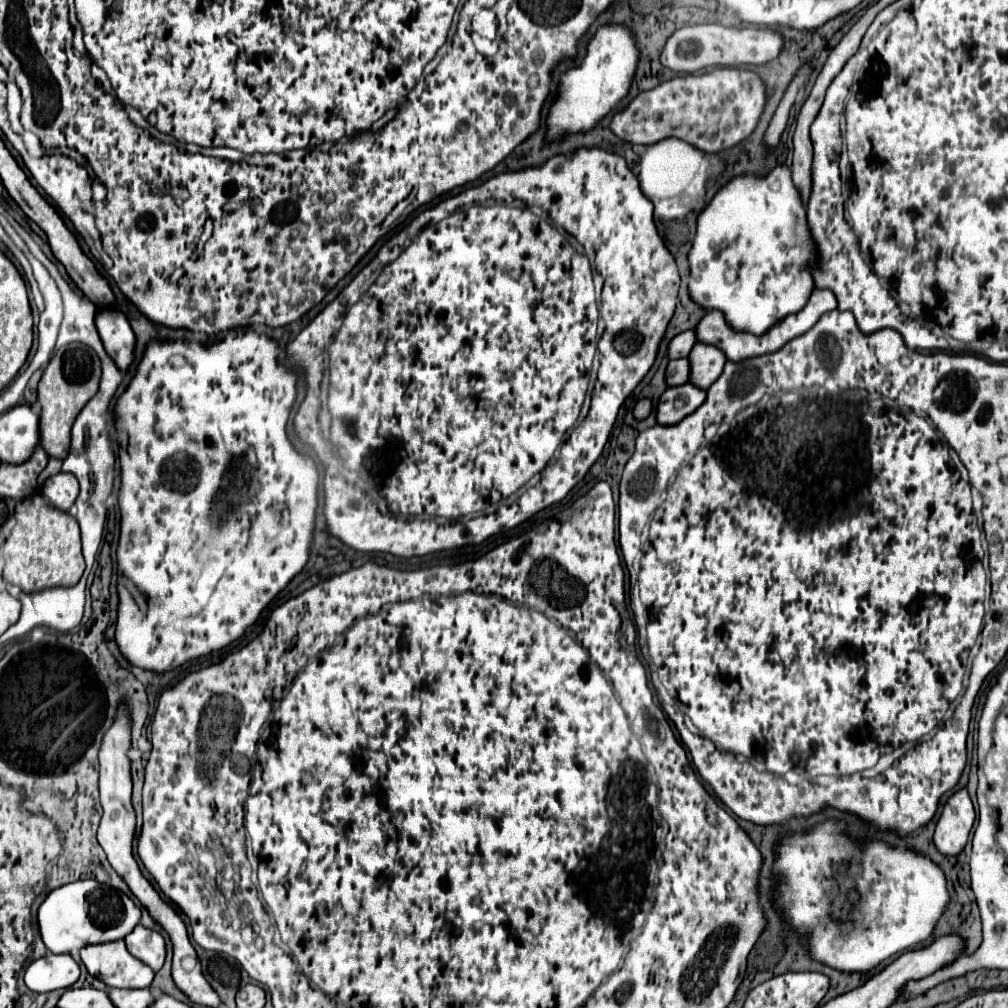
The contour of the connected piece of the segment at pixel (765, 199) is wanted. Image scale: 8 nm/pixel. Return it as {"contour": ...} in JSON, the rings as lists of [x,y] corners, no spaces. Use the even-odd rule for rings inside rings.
{"contour":[[[777,166],[765,178],[737,176],[723,186],[711,204],[697,218],[697,236],[689,252],[691,264],[691,298],[709,308],[721,310],[727,322],[735,330],[751,334],[767,332],[781,318],[799,312],[815,288],[811,266],[815,262],[815,244],[807,228],[805,208],[799,200],[799,192],[791,182],[791,174],[785,166]]]}

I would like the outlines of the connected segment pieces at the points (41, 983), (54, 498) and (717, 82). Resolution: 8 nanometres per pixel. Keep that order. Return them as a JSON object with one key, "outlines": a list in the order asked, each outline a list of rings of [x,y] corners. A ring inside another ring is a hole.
{"outlines":[[[[47,952],[27,968],[25,984],[33,992],[51,992],[73,986],[79,980],[79,974],[79,964],[71,958],[71,954]]],[[[59,472],[59,474],[51,476],[43,486],[43,496],[49,498],[49,502],[55,508],[65,510],[65,512],[71,510],[73,502],[77,500],[77,494],[79,494],[77,478],[67,472]]],[[[719,68],[703,76],[679,76],[637,94],[625,110],[611,118],[609,128],[631,144],[655,144],[663,138],[691,142],[705,152],[719,152],[745,140],[765,108],[765,86],[757,74],[741,68]]]]}

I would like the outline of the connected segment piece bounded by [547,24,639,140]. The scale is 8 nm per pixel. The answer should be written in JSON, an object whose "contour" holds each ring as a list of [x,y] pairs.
{"contour":[[[601,26],[593,40],[589,42],[587,58],[581,66],[573,66],[563,78],[559,86],[559,98],[553,102],[549,118],[547,118],[547,138],[561,138],[571,132],[591,130],[611,108],[627,96],[631,80],[635,76],[639,60],[639,50],[635,46],[635,36],[625,26]]]}

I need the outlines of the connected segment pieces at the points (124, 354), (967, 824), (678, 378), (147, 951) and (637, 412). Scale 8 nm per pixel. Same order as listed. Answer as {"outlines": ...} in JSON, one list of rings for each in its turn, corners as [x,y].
{"outlines":[[[[99,310],[97,330],[101,334],[103,346],[121,372],[127,372],[135,358],[135,334],[119,310]]],[[[963,788],[955,792],[943,808],[943,814],[933,834],[935,848],[943,856],[957,856],[967,844],[973,822],[975,822],[975,810],[967,790]]],[[[679,358],[679,360],[671,360],[669,366],[667,366],[667,384],[669,386],[679,386],[679,384],[685,384],[689,382],[689,362],[687,358]]],[[[137,924],[135,930],[125,938],[125,944],[135,958],[151,966],[155,972],[163,966],[167,950],[165,950],[165,940],[157,930],[149,930]]],[[[641,398],[641,400],[635,404],[633,416],[635,416],[637,420],[643,420],[643,418],[647,418],[647,416],[651,414],[651,408],[653,408],[651,400],[649,400],[649,398]]]]}

